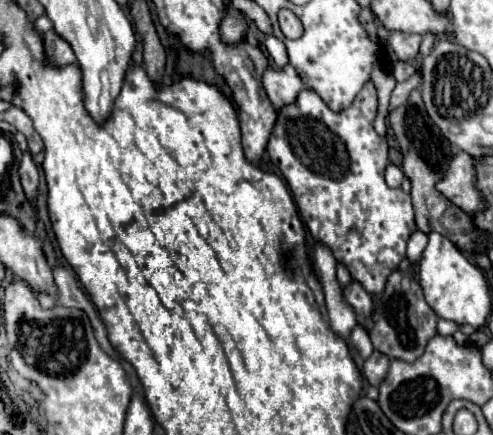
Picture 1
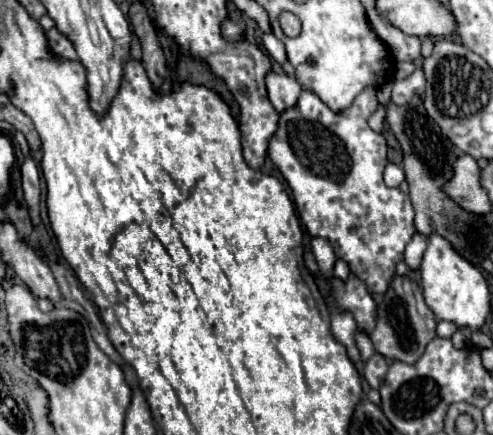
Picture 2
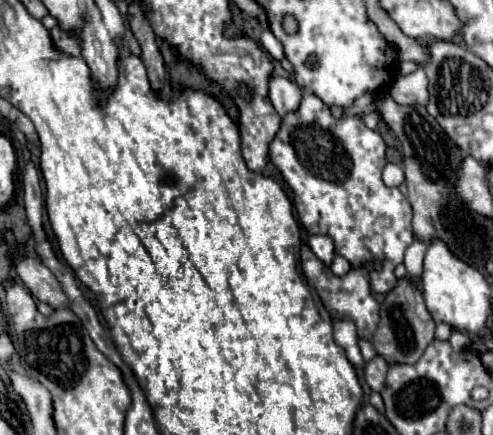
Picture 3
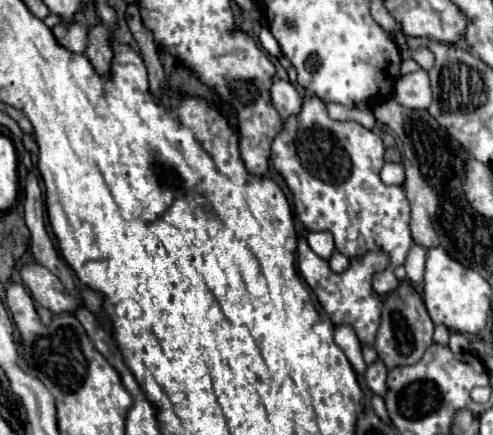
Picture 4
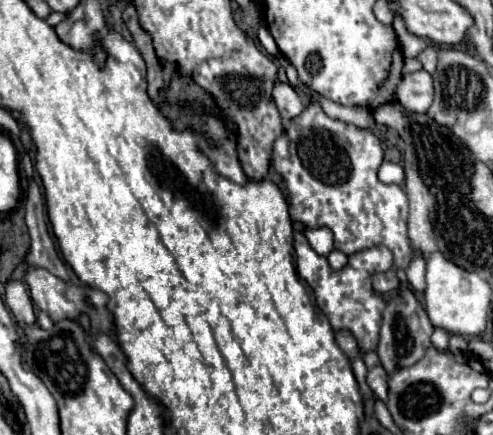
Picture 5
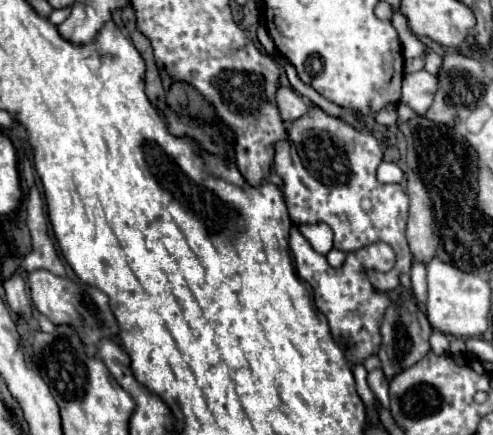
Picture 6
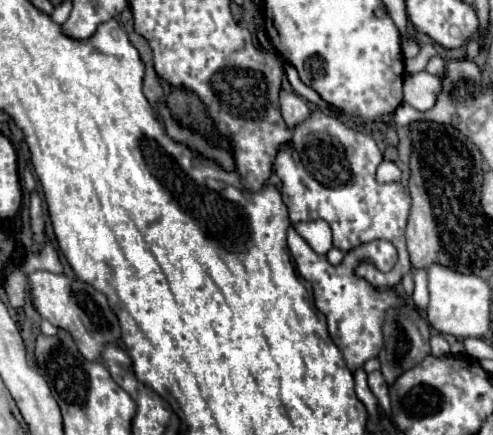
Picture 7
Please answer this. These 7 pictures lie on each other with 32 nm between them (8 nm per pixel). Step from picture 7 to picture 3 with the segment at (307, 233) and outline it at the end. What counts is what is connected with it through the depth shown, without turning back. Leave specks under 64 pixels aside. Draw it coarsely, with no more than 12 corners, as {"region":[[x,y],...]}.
{"region":[[310,236],[308,246],[326,266],[332,266],[334,244],[330,236]]}

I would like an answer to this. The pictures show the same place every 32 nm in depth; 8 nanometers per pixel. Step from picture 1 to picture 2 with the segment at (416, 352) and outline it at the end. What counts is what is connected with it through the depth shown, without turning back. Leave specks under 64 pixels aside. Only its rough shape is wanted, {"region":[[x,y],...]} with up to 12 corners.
{"region":[[394,274],[370,340],[414,364],[436,336],[422,288]]}

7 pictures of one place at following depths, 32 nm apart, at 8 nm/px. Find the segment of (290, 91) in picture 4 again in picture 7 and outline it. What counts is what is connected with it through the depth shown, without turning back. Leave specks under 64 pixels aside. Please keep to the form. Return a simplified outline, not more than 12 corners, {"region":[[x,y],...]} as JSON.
{"region":[[280,90],[280,112],[292,128],[310,116],[308,102]]}

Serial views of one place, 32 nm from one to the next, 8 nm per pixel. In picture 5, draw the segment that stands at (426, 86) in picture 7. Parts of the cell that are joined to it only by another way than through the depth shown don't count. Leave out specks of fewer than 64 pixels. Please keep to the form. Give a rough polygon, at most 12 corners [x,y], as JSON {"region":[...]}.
{"region":[[426,70],[402,76],[396,102],[426,112],[432,104],[432,76]]}

